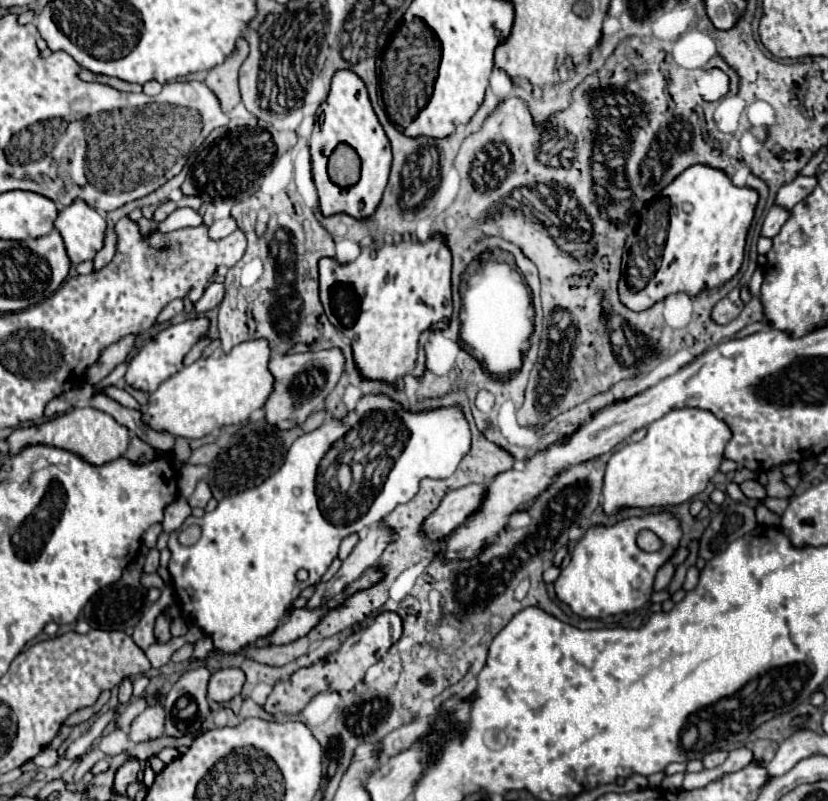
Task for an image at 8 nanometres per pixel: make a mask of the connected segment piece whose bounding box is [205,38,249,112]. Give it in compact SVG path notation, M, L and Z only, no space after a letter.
M239 38L233 54L223 64L209 70L209 74L207 74L205 84L219 98L223 112L231 112L241 102L237 78L239 78L239 68L243 64L243 60L247 58L247 54L249 54L249 44L245 38Z

